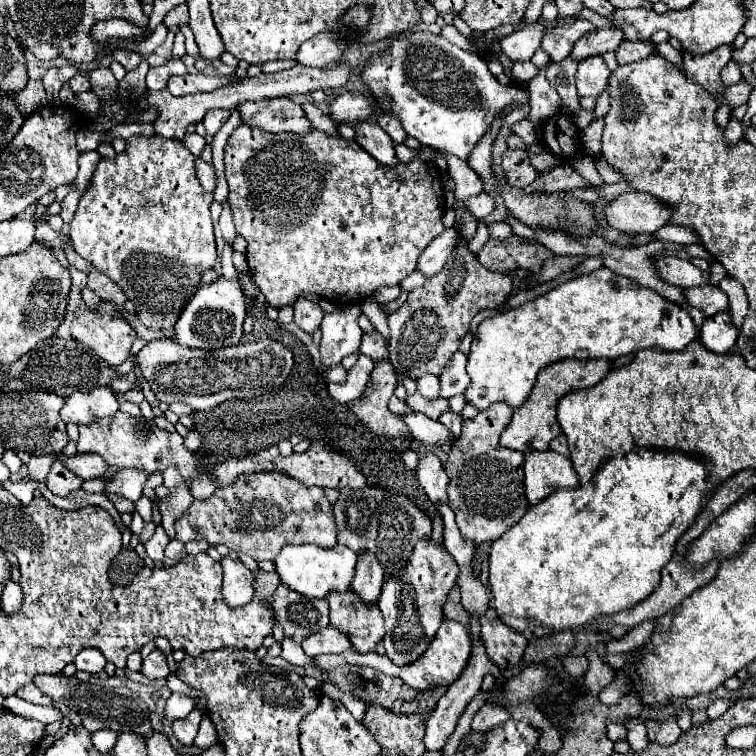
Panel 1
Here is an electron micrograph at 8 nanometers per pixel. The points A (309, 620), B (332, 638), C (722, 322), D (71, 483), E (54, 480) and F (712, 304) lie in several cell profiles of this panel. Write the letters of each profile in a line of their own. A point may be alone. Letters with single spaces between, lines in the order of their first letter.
A
B
C
D E
F

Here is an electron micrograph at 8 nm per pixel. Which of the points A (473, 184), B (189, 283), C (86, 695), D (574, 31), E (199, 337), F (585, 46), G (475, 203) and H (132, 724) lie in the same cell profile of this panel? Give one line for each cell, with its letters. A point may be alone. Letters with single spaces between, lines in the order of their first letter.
A
B
C H
D
E
F
G

